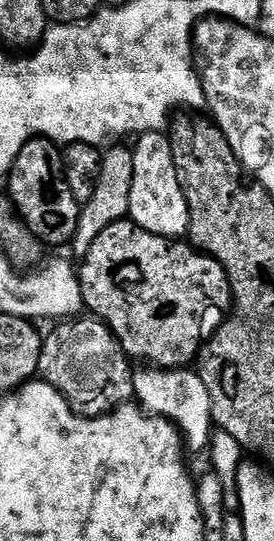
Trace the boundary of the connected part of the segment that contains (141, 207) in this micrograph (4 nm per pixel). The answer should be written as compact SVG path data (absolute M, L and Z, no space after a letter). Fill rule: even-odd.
M146 132L133 144L133 194L129 194L130 219L147 232L158 236L183 238L188 235L189 206L177 182L177 166L173 166L171 141L163 132Z

